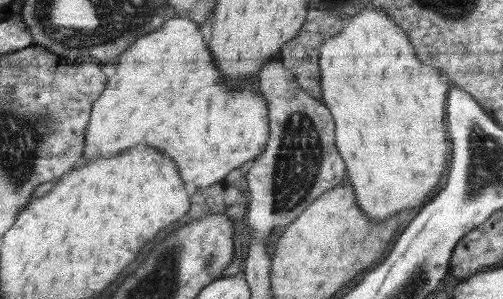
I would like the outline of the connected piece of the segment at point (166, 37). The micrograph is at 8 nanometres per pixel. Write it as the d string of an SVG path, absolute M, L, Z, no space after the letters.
M190 17L168 19L156 33L138 39L130 51L119 57L116 74L108 80L103 95L93 103L80 164L89 159L118 157L135 145L149 145L176 162L185 182L208 187L222 182L232 169L258 158L270 141L268 102L262 91L258 91L257 84L240 89L226 87L224 75L214 63L213 53L204 43L200 25Z

